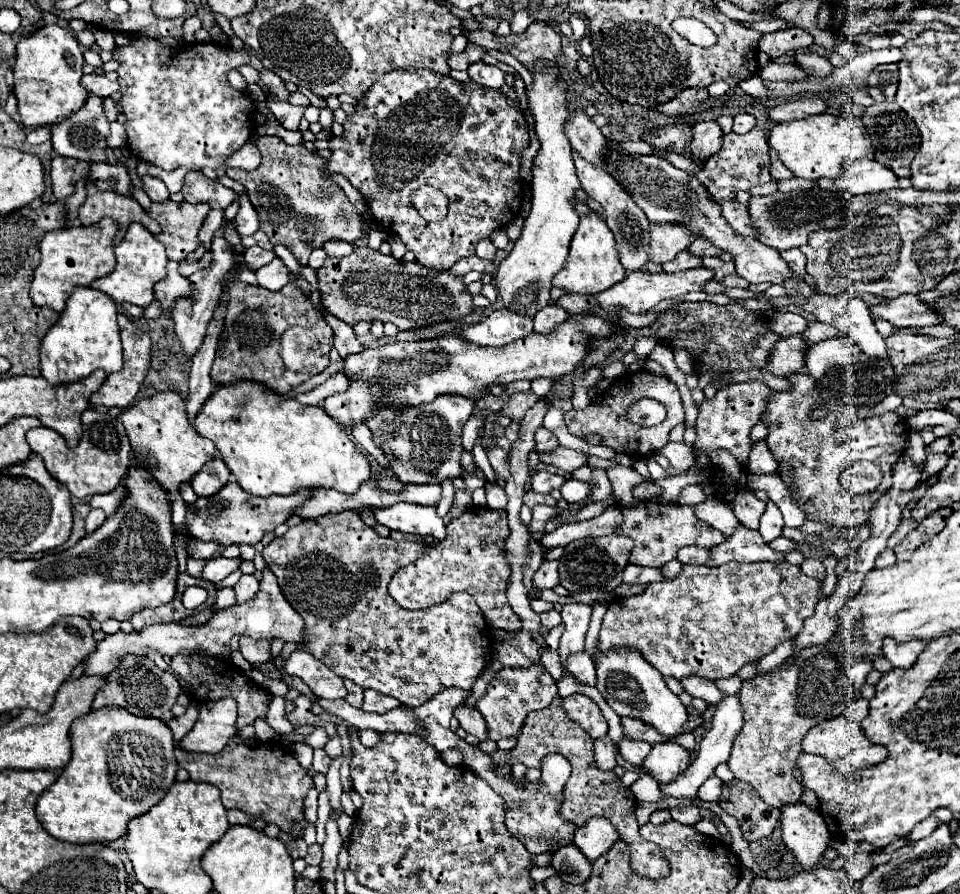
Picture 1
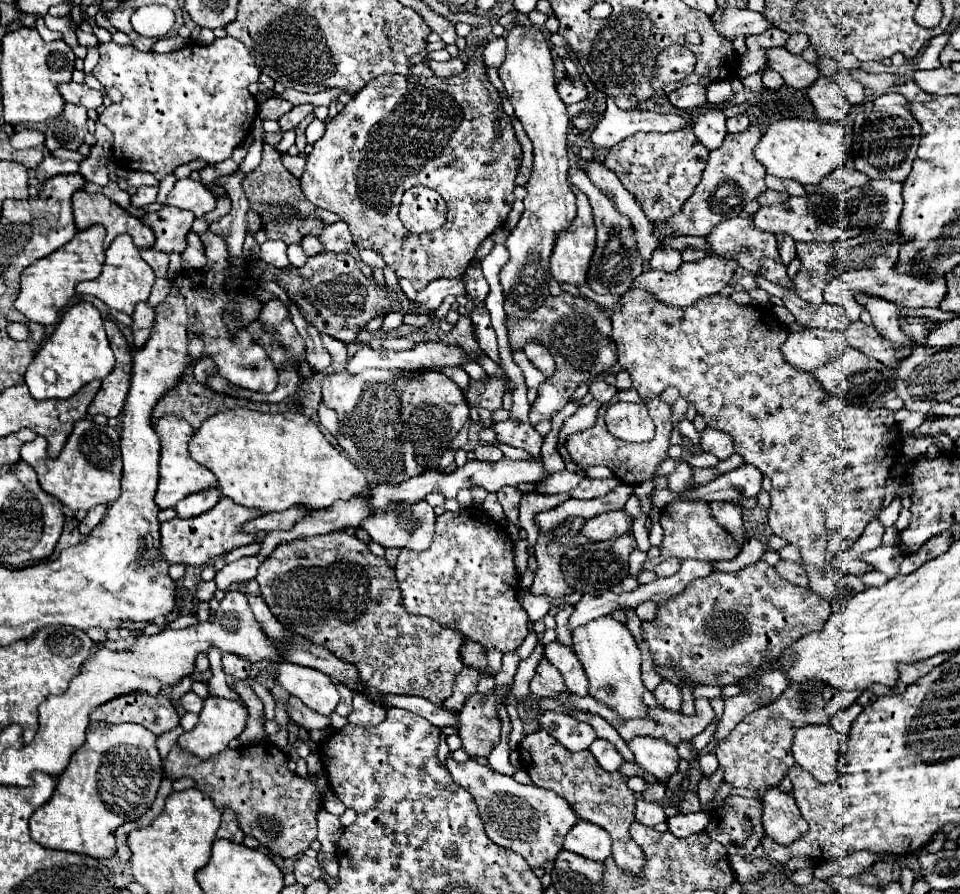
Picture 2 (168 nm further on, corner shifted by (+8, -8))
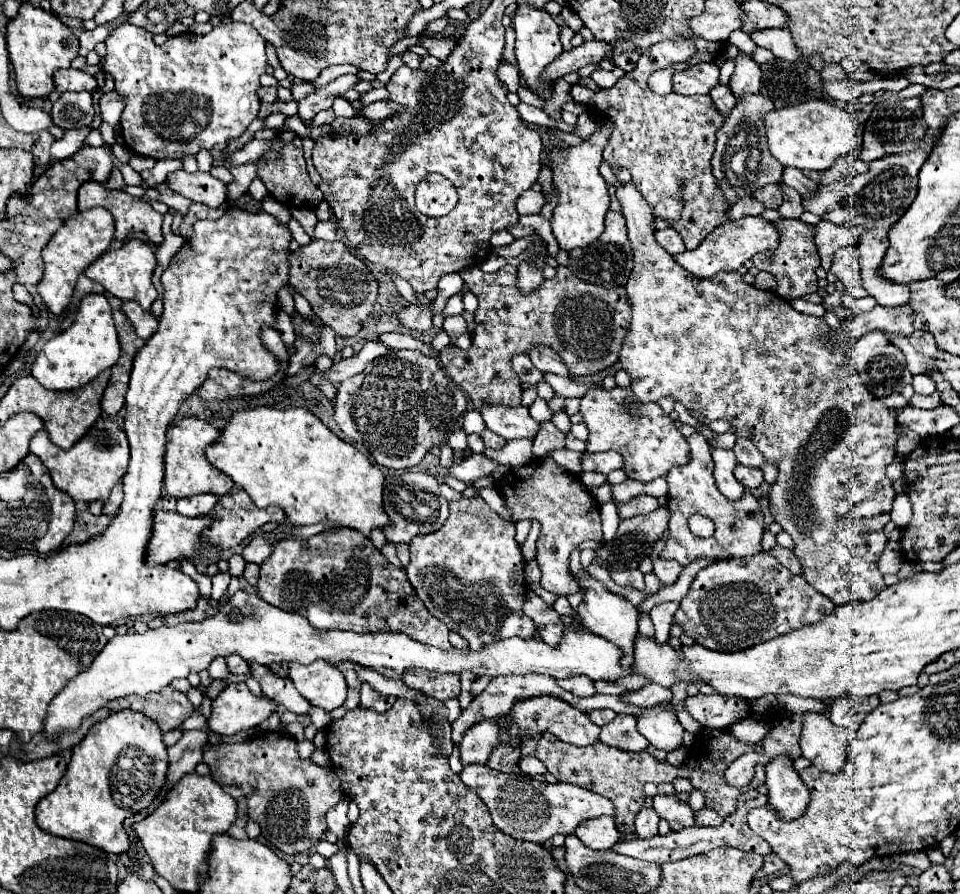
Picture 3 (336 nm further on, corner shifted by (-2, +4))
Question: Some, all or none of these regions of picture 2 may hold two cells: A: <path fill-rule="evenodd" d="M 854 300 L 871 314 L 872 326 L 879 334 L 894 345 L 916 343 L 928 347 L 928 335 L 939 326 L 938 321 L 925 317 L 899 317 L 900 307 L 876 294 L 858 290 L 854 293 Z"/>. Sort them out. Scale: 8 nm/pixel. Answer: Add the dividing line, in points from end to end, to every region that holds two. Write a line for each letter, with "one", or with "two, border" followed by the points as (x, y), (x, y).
A: two, border (899, 317), (897, 323), (900, 330), (911, 342)

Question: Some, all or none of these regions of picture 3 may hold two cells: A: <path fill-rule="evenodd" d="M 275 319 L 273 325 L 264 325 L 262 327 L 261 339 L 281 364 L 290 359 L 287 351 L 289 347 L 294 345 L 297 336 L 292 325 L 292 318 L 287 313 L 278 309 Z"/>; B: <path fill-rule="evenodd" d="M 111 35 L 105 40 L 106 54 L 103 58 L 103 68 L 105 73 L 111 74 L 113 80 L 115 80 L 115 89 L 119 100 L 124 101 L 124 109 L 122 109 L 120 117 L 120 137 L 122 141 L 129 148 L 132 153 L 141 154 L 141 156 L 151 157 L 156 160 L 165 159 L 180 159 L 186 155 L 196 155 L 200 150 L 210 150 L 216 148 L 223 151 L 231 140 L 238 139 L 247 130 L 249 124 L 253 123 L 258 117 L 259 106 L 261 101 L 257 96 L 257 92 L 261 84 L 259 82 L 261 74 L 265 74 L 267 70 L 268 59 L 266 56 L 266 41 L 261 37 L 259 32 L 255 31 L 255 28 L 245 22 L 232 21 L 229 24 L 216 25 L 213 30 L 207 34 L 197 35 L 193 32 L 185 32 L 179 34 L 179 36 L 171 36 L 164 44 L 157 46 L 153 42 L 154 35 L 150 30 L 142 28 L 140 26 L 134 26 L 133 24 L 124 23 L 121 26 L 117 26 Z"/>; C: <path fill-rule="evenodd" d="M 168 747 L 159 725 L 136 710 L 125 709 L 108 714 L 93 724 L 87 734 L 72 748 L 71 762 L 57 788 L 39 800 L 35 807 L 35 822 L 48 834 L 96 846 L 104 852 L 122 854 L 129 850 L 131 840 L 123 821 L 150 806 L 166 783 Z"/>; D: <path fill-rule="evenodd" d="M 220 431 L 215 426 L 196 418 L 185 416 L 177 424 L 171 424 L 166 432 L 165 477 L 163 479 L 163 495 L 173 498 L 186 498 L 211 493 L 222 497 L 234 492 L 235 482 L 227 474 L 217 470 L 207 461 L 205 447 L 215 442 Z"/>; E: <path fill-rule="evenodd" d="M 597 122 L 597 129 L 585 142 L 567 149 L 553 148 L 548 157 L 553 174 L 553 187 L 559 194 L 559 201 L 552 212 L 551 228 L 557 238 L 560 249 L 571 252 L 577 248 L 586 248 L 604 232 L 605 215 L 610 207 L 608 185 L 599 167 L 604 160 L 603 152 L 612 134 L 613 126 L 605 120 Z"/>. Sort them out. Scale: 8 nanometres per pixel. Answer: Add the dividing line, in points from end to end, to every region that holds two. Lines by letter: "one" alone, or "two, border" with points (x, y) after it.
A: two, border (273, 324), (280, 336), (287, 348)
B: one
C: one
D: one
E: one

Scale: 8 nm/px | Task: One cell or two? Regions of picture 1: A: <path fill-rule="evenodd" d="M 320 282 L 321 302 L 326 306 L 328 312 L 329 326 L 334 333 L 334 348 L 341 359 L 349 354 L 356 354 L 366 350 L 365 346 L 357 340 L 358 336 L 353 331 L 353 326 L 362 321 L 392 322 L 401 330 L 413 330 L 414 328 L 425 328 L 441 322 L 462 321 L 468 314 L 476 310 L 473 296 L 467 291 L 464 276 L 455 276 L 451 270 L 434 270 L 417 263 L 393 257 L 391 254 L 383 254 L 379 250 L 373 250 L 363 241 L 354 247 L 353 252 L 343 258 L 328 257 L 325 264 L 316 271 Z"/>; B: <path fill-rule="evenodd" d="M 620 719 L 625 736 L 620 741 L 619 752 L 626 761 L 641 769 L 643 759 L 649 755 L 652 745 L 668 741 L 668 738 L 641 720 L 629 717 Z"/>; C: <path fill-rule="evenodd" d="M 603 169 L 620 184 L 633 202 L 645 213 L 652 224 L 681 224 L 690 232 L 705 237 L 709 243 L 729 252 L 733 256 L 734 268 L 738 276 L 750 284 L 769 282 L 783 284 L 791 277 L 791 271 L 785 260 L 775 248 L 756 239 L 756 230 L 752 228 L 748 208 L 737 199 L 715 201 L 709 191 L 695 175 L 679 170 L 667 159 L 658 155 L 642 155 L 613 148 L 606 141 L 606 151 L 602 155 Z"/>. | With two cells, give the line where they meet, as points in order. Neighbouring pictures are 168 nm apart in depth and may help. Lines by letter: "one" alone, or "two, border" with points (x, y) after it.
A: two, border (328, 314), (331, 313), (352, 326)
B: two, border (624, 737), (638, 740), (652, 744)
C: two, border (721, 202), (721, 214), (724, 219), (743, 235), (755, 239)

